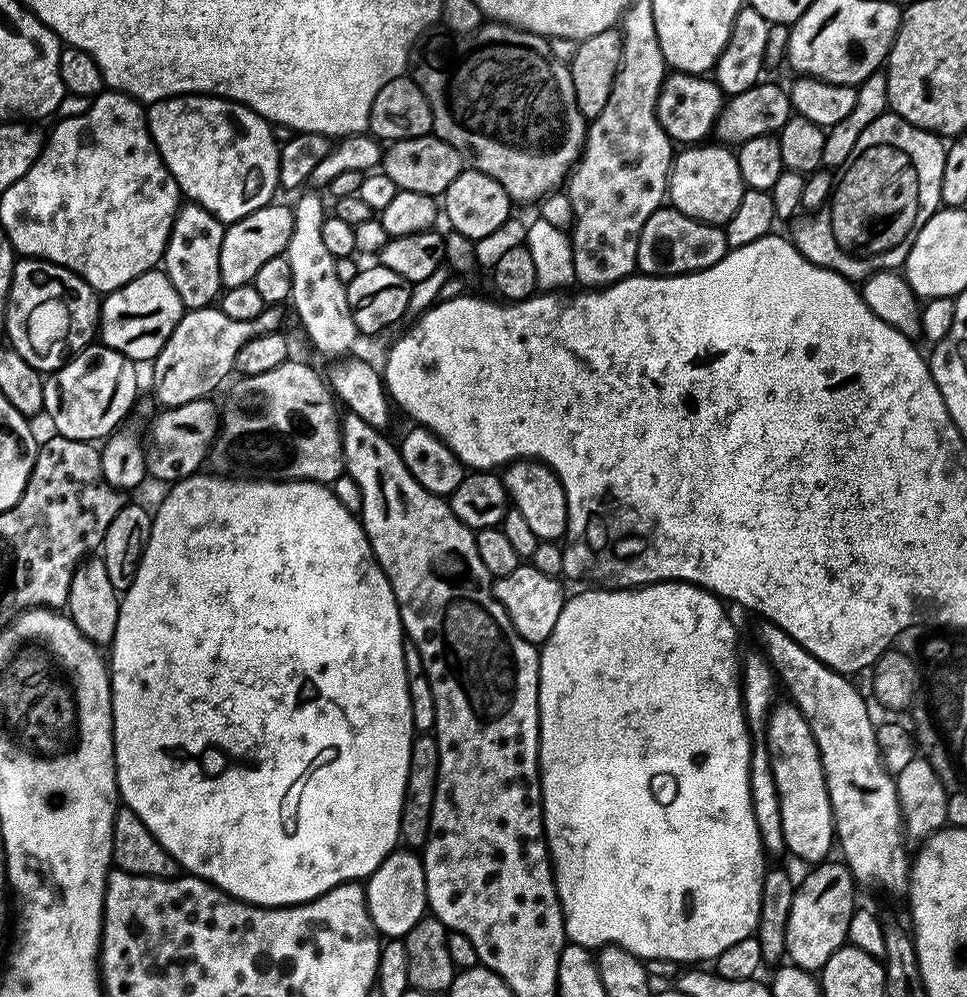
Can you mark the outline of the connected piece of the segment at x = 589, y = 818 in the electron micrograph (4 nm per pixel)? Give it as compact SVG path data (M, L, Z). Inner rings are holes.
M664 580L660 584L604 591L608 592L569 595L550 638L539 649L540 797L544 800L544 839L552 861L560 909L564 912L564 934L571 943L589 950L616 944L645 962L673 960L676 964L684 964L680 966L704 962L700 960L712 962L722 950L755 933L766 871L766 853L760 843L750 798L750 758L754 740L744 721L744 699L740 697L736 628L724 613L725 605L720 597L699 584Z

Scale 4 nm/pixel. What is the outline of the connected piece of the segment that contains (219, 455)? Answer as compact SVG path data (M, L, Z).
M290 358L282 362L282 366L274 366L274 370L266 370L266 374L254 374L253 376L240 376L233 379L227 385L228 393L224 396L224 401L219 401L218 411L220 414L220 430L216 434L216 441L212 443L210 453L210 468L213 473L229 478L255 478L258 480L309 480L315 484L331 486L339 476L345 475L342 446L340 445L341 413L336 413L338 409L337 401L334 399L325 377L320 376L308 364L296 358Z

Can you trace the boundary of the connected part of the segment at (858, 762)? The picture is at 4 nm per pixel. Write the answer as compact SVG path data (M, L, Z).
M764 618L756 628L756 640L760 643L759 651L768 659L773 673L784 688L789 692L791 703L806 718L810 730L814 734L814 742L820 751L826 786L832 803L832 823L834 840L843 863L852 872L852 879L857 885L872 888L877 884L884 892L908 891L908 873L910 871L910 852L904 849L906 833L900 819L900 803L896 793L896 781L893 773L885 768L880 760L880 747L876 742L877 725L872 724L872 716L868 713L868 704L864 696L851 684L849 677L843 672L835 672L826 666L814 654L807 652L786 630L782 630L775 622Z

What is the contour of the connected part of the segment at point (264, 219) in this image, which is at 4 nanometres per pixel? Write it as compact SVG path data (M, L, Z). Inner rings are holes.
M273 202L262 206L262 210L254 210L254 214L246 214L246 218L227 225L218 258L221 285L224 288L233 288L251 284L254 274L258 274L258 269L269 258L279 256L287 249L293 224L294 214L291 207L287 203L284 205Z

